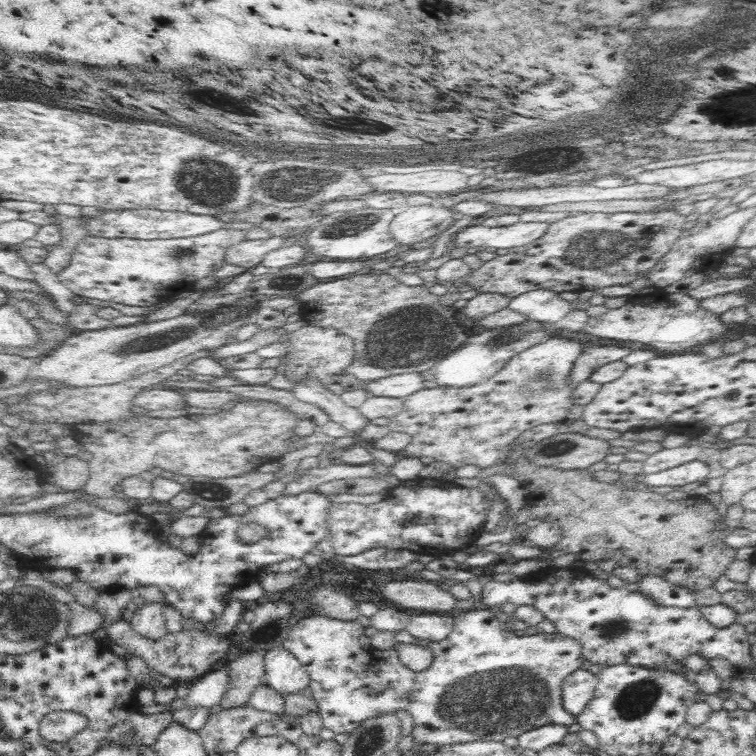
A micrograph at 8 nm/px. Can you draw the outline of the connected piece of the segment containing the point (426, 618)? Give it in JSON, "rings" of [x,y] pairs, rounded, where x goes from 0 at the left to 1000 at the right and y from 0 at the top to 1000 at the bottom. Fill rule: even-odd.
{"rings":[[[545,812],[537,833],[557,849],[582,849],[599,833],[598,815],[579,815],[579,812]]]}

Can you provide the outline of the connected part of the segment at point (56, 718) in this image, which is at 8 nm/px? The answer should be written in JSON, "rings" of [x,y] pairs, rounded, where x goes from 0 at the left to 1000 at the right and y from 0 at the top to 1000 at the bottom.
{"rings":[[[73,940],[65,943],[54,955],[52,971],[69,984],[90,981],[115,962],[116,951],[104,943]]]}

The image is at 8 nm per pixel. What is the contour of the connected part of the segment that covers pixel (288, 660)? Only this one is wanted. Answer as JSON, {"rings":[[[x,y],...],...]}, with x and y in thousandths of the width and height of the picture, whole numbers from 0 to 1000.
{"rings":[[[376,853],[352,861],[351,905],[362,914],[392,918],[410,907],[405,882]]]}

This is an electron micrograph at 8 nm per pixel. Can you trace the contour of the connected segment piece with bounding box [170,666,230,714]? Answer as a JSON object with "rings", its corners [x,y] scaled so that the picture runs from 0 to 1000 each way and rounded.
{"rings":[[[296,881],[283,889],[278,888],[270,893],[270,897],[265,897],[250,909],[249,921],[234,923],[225,931],[225,944],[241,937],[267,935],[278,938],[291,930],[302,910],[304,910],[304,894]]]}

